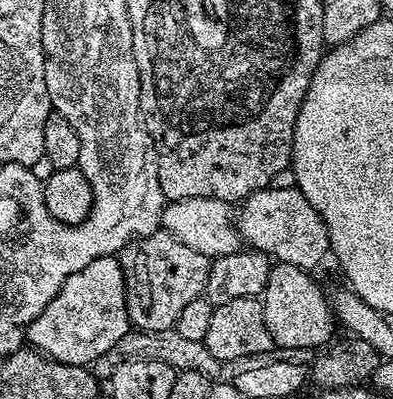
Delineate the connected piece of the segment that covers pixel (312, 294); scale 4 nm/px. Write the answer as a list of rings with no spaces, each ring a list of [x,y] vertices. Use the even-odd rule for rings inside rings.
[[[275,262],[271,266],[268,273],[268,285],[262,290],[260,298],[264,309],[264,325],[268,325],[268,333],[272,337],[275,348],[310,351],[325,348],[335,338],[336,320],[331,300],[322,292],[321,285],[313,279],[314,277],[311,272],[291,263]]]

